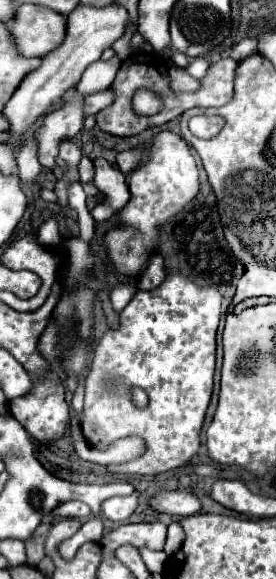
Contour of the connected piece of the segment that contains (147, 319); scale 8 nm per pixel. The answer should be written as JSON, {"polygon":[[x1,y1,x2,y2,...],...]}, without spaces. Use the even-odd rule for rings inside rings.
{"polygon":[[168,273,164,283,152,291,138,291,132,301,122,309,120,313,120,327,118,329,106,332,106,335,98,341,96,345,96,359,92,363,92,375,90,375,90,389,86,391,86,405,80,417,80,427,82,433,86,437,86,441,96,447,96,449,106,449,112,441,116,439,124,439,124,437,140,437,144,441,144,453,128,463,120,463,120,465,108,465,108,471,112,473,138,473,138,475,158,475,170,469,176,469,180,465,184,465,186,461,190,461,196,453,198,453,198,445,200,445,200,429,202,429,202,421,204,421,204,413,208,407,208,399,212,395,212,375,214,375,214,351,216,351,216,334,222,314,222,296,216,285,194,285,188,283,188,277,180,275,180,273],[140,387,146,391,148,395,148,405,146,407,136,407,132,403,132,389]]}

